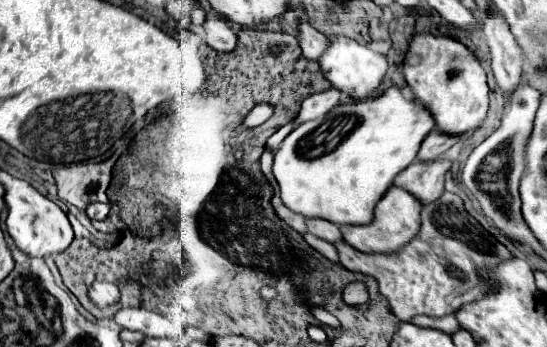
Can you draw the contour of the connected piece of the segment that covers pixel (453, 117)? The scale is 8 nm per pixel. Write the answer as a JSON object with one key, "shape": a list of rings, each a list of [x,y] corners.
{"shape":[[[428,32],[416,34],[410,40],[410,48],[404,58],[404,78],[416,100],[430,108],[440,132],[466,134],[474,132],[484,122],[488,112],[486,72],[462,42]]]}

